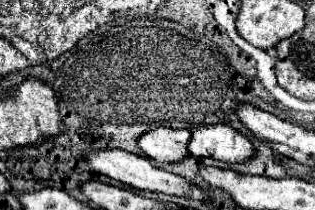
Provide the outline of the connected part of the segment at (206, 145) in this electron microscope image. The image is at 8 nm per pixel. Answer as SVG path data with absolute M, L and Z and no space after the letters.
M228 124L194 128L188 148L190 154L196 158L210 156L230 164L242 164L256 154L252 142Z

